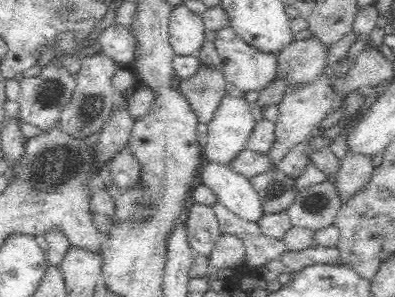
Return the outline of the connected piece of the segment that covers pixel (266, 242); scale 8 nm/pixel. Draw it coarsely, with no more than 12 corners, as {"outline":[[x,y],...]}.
{"outline":[[220,202],[212,209],[222,233],[245,247],[242,277],[260,275],[287,250],[283,238],[264,234]]}

